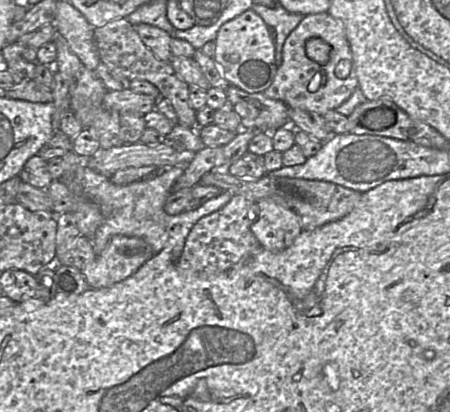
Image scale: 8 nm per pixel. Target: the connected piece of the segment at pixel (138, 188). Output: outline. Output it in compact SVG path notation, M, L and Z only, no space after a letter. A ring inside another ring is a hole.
M87 165L78 167L76 170L77 184L82 187L85 196L100 207L103 215L103 223L91 240L95 254L98 255L103 251L111 237L123 235L143 239L150 245L154 254L168 249L177 264L193 226L202 217L222 208L233 196L232 193L223 191L220 195L202 203L198 208L189 209L177 215L167 214L164 210L166 199L172 193L172 188L178 178L183 174L182 170L176 166L158 169L152 176L127 185L117 185Z

